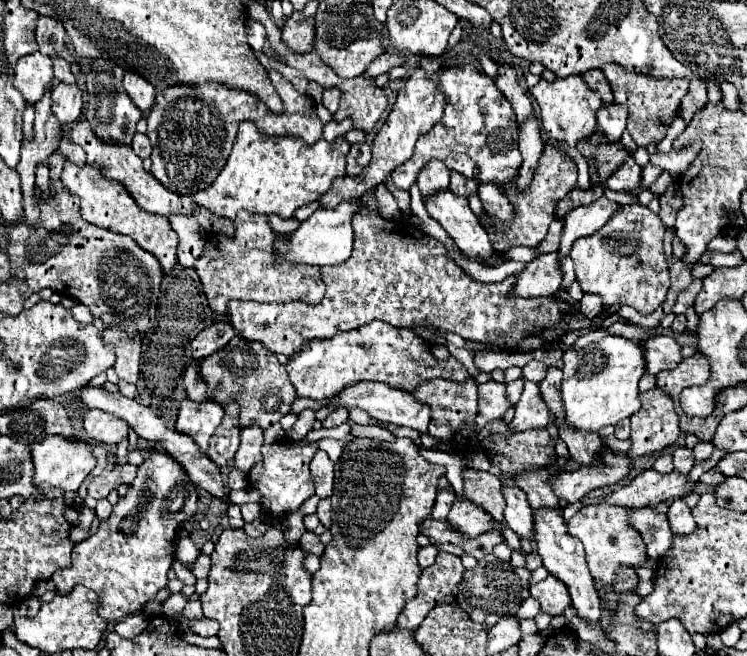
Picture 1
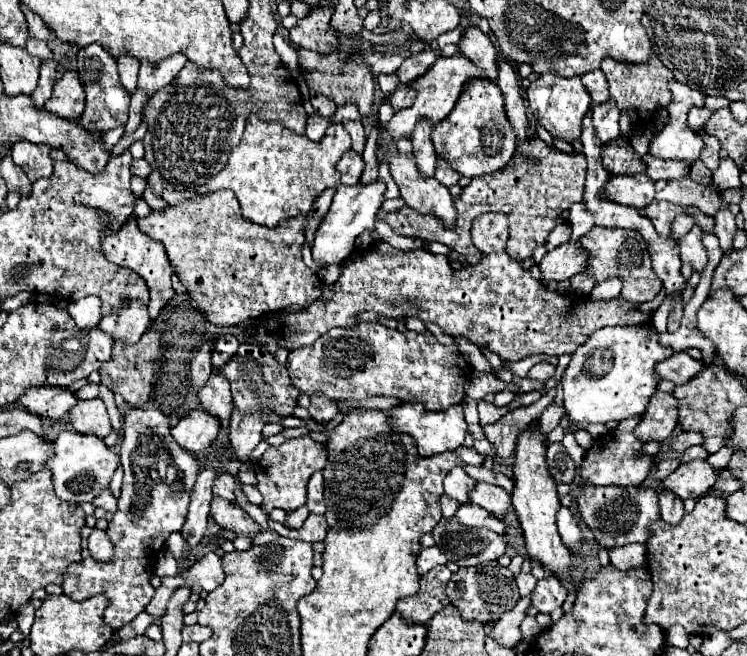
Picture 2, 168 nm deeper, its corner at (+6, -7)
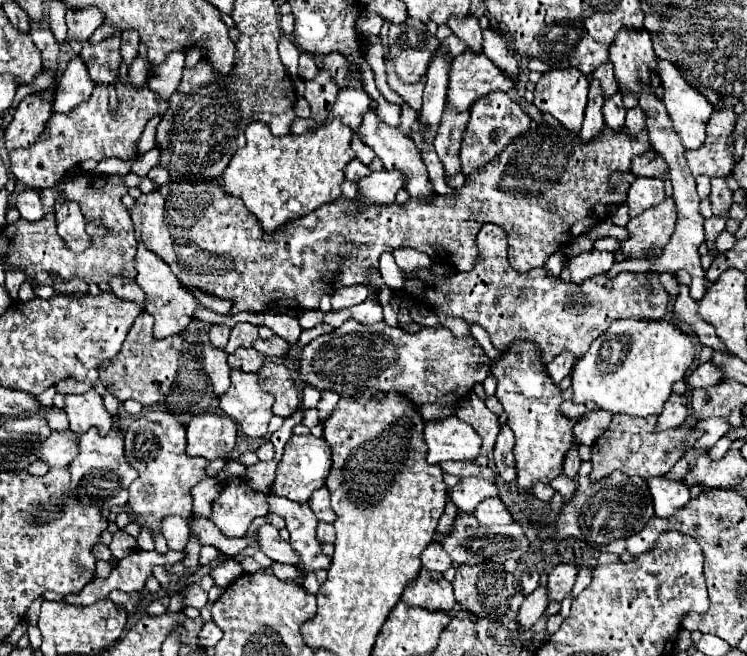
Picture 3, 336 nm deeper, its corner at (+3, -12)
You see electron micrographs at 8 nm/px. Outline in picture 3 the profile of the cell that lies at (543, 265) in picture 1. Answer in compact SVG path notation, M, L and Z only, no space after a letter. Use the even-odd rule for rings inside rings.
M589 250L589 252L583 252L583 254L575 256L573 260L565 262L565 266L571 270L571 280L575 280L575 284L579 284L579 280L609 272L613 262L615 260L613 260L611 252Z

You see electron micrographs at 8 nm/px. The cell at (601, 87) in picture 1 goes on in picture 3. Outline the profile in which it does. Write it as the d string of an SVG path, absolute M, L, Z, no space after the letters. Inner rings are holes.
M611 62L601 64L601 66L591 74L591 78L595 78L595 80L601 82L603 96L613 96L613 94L619 90L617 80L615 80L615 74L613 74L613 64L611 64Z

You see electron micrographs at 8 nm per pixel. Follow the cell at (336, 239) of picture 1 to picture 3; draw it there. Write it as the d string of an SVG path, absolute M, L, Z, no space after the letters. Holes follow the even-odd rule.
M371 172L367 178L359 180L359 194L357 198L367 200L369 204L391 204L395 194L405 186L403 172Z

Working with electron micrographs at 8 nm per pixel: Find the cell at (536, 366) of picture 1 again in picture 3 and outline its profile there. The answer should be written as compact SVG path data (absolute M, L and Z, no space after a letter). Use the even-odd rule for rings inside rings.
M565 350L565 352L561 352L551 364L547 364L547 372L549 372L549 376L553 378L555 384L559 384L565 376L571 374L571 370L573 370L573 366L575 366L575 360L577 360L575 354L569 352L569 350Z

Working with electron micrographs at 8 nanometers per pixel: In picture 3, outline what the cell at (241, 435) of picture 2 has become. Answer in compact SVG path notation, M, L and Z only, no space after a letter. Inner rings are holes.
M231 370L231 386L219 396L219 408L251 438L267 434L275 398L259 386L257 374Z

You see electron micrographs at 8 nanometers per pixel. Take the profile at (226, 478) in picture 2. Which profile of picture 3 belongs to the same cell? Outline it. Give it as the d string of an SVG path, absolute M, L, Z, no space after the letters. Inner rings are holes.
M205 478L201 480L193 492L193 514L199 514L203 518L211 516L211 502L217 498L217 494L221 492L221 482L217 478Z

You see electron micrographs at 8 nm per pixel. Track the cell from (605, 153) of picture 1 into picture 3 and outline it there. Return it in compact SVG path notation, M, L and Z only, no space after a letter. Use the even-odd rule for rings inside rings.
M647 150L643 156L637 156L633 160L633 168L631 172L635 176L649 176L649 178L665 178L667 176L667 162L663 160L663 156L659 156L653 150Z

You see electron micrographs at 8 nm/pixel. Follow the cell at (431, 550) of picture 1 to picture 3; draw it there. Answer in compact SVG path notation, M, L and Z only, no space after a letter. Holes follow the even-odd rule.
M431 544L423 554L421 554L421 564L427 570L437 570L437 572L445 572L447 568L453 566L449 554L443 550L441 544Z

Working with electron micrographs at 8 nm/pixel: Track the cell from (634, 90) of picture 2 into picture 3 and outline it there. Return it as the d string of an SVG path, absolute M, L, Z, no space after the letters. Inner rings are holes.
M641 28L631 32L621 30L609 48L609 60L615 66L615 78L619 86L639 94L647 92L651 70L655 70L659 58L653 52L649 32Z

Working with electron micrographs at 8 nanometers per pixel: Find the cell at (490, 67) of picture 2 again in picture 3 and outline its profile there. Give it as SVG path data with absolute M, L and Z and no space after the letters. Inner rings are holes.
M467 14L465 18L457 18L457 16L451 16L447 20L447 26L453 30L453 34L457 34L461 40L465 40L469 44L471 50L479 52L481 50L481 44L483 44L483 34L481 34L481 28L479 28L479 22L477 22L477 16L473 14Z

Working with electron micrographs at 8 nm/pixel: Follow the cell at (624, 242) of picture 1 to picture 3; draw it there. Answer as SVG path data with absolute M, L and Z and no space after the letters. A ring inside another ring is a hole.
M667 198L665 202L667 202L667 212L663 212L661 208L649 208L641 216L629 220L627 230L631 238L621 242L621 252L625 254L625 258L653 256L651 254L653 246L665 248L667 240L675 230L675 220L677 220L675 200Z

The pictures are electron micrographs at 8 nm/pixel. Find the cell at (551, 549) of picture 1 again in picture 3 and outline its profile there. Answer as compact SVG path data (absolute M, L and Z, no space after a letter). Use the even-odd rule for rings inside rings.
M535 342L511 344L497 362L491 364L491 374L497 380L495 396L505 408L507 426L515 434L515 460L517 460L517 484L519 490L529 492L535 480L551 482L563 472L563 460L575 446L573 426L581 418L567 418L559 406L563 402L561 388L553 384L541 362L541 348Z

